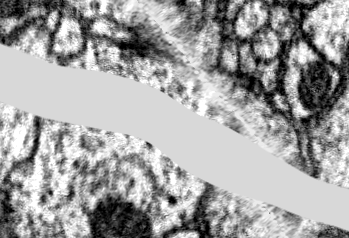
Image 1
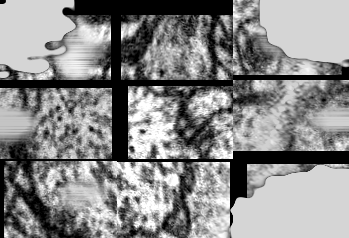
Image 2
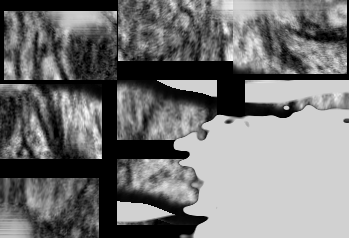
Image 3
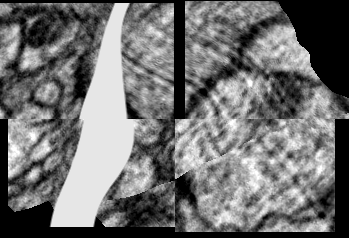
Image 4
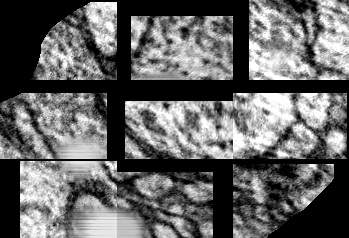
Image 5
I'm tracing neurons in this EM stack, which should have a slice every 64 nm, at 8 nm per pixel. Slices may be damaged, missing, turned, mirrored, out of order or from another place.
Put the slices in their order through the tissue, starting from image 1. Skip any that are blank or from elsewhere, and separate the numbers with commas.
1, 4, 5, 3, 2

